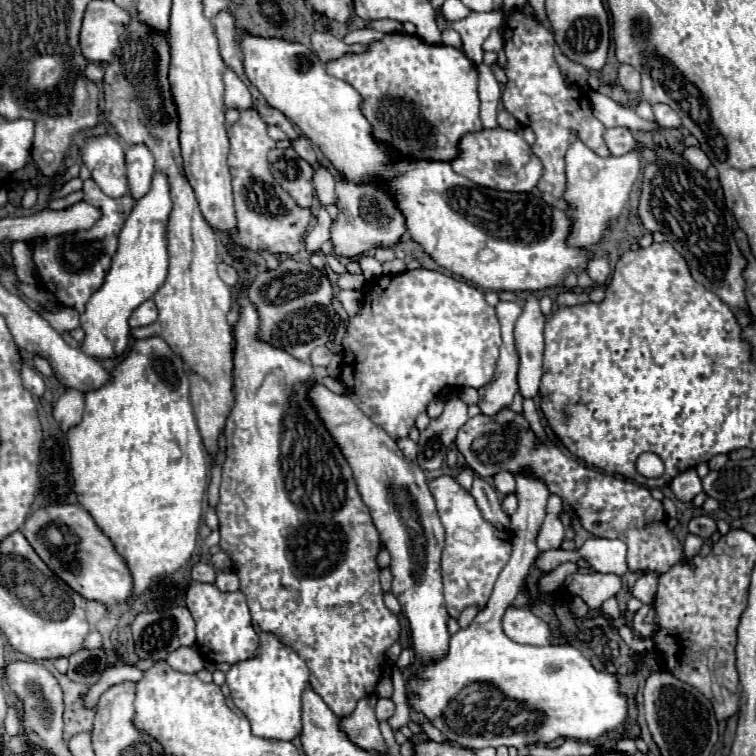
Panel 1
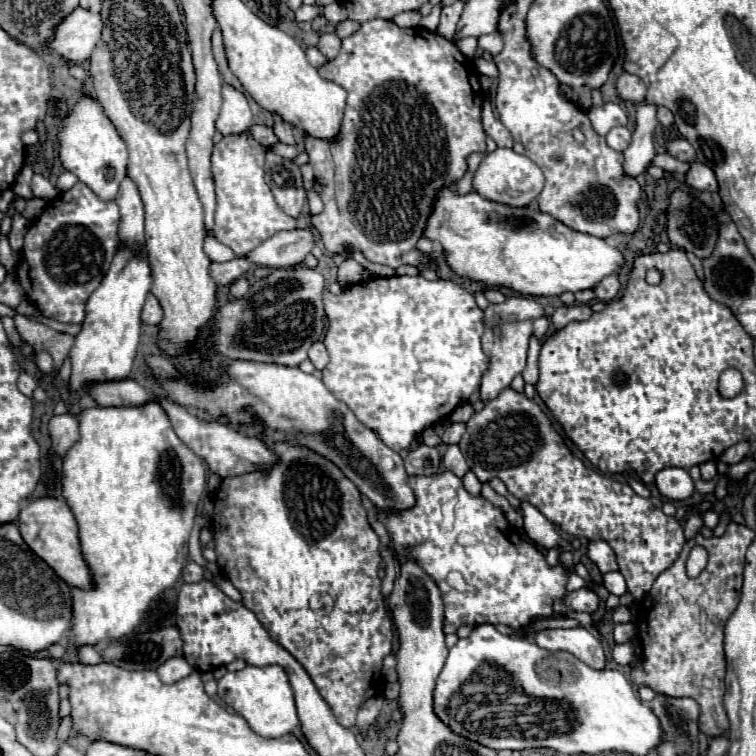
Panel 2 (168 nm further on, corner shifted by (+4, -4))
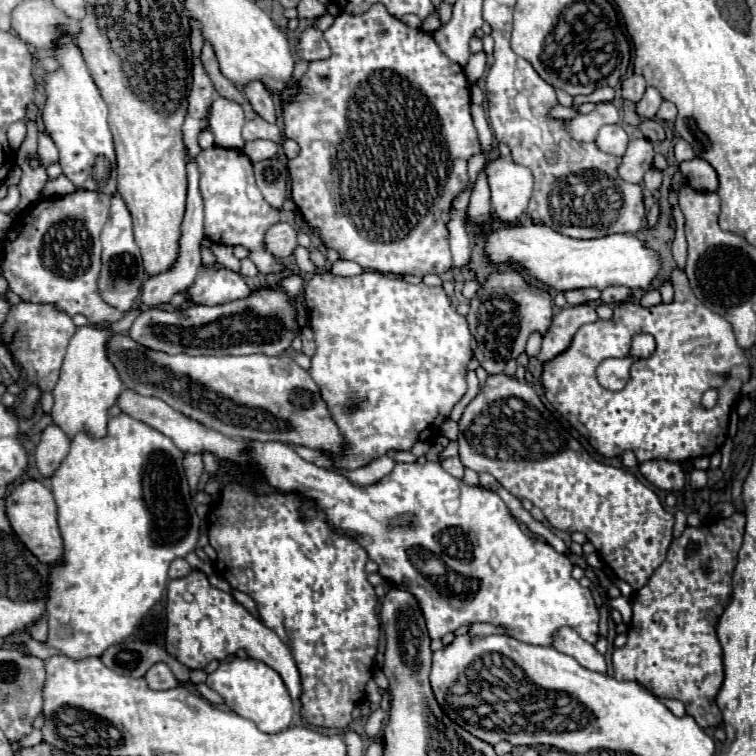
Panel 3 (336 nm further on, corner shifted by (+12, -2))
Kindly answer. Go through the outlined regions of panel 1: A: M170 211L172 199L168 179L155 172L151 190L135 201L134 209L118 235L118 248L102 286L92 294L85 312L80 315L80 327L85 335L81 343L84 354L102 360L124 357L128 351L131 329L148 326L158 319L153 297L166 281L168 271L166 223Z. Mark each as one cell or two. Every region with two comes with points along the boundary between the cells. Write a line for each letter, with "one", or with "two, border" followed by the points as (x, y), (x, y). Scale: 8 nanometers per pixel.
A: two, border (152, 299), (146, 299), (129, 316), (128, 323), (131, 328)

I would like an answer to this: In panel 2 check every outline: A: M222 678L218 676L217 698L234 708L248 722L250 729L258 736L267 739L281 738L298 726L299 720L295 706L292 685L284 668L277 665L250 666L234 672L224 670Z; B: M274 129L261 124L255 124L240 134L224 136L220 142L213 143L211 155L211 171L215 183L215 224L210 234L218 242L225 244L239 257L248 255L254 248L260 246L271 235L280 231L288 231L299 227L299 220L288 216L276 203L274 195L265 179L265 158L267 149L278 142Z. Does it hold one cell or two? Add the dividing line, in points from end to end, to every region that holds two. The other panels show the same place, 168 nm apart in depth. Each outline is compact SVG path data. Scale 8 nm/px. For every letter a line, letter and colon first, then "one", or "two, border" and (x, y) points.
A: one
B: two, border (250, 129), (250, 133), (267, 148)

